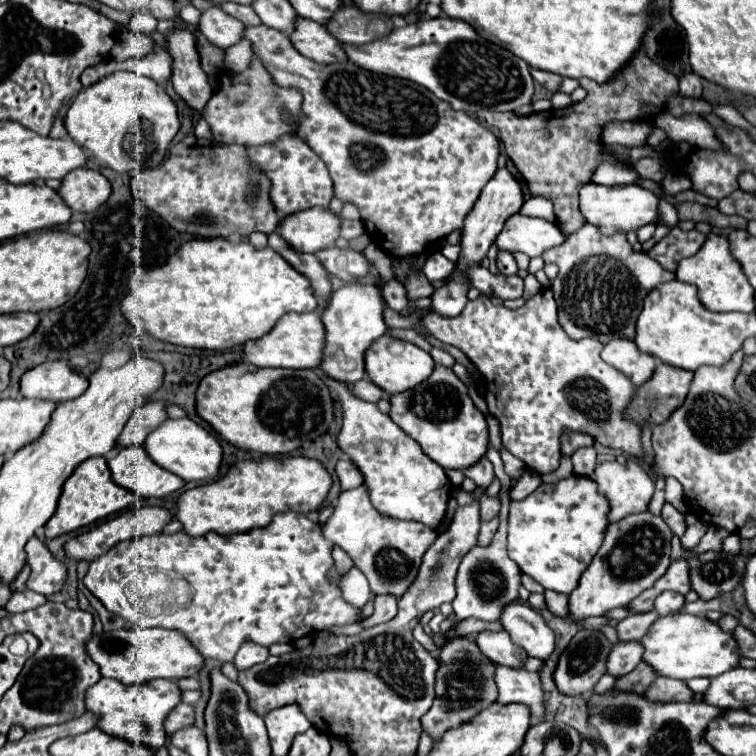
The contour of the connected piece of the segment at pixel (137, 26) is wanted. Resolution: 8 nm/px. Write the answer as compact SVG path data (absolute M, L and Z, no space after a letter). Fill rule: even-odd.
M138 12L138 14L130 20L130 30L140 32L140 34L152 34L152 32L156 32L156 24L158 24L156 18L152 18L152 16L146 14L146 12Z

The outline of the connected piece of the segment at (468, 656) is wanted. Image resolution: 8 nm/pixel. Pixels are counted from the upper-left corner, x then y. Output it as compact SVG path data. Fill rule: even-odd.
M450 638L444 640L440 646L438 656L438 670L436 670L436 698L432 702L432 708L422 716L422 730L436 742L442 738L442 734L448 728L456 728L468 720L472 720L476 714L486 710L496 702L496 682L492 678L492 670L496 670L494 662L488 662L484 654L480 654L480 648L472 638Z

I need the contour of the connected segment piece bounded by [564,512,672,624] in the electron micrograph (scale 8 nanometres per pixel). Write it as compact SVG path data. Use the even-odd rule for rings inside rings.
M648 512L630 514L620 522L608 524L598 554L584 570L578 588L568 598L568 616L564 620L580 624L590 616L604 616L618 606L630 604L670 566L670 538L672 530L666 522Z

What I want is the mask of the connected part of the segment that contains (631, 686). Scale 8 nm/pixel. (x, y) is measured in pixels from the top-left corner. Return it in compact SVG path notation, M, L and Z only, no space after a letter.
M640 662L640 666L636 666L636 670L632 670L626 676L620 676L616 680L616 688L620 690L634 690L634 692L644 692L652 682L656 680L656 674L652 672L652 668L646 662Z

